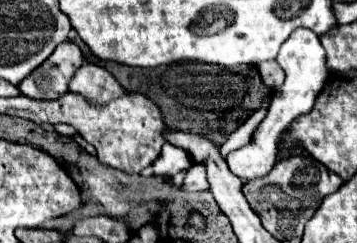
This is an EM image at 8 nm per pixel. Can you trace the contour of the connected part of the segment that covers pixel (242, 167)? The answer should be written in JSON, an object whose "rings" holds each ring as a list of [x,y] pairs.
{"rings":[[[298,27],[294,29],[294,33],[290,33],[290,37],[282,43],[280,53],[276,57],[276,63],[284,69],[286,73],[286,81],[280,87],[280,91],[274,93],[268,113],[262,119],[262,123],[258,125],[258,129],[254,131],[254,137],[248,145],[240,147],[238,151],[232,151],[226,157],[226,163],[230,167],[230,171],[234,175],[238,175],[242,181],[252,181],[252,179],[262,179],[270,173],[270,169],[274,167],[274,163],[278,161],[278,141],[284,129],[288,129],[288,125],[300,117],[312,111],[316,97],[320,95],[322,87],[326,85],[328,79],[328,69],[324,63],[324,49],[320,45],[320,37],[306,29],[306,27]]]}

